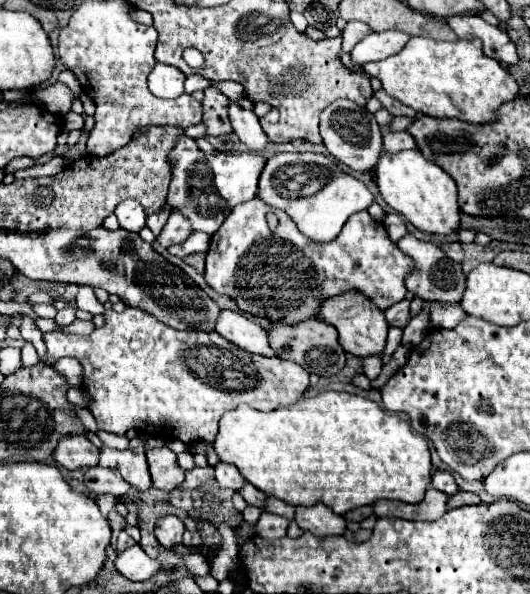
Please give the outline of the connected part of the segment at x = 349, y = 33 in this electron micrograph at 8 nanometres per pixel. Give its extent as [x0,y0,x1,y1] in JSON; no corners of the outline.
[342,21,372,53]

